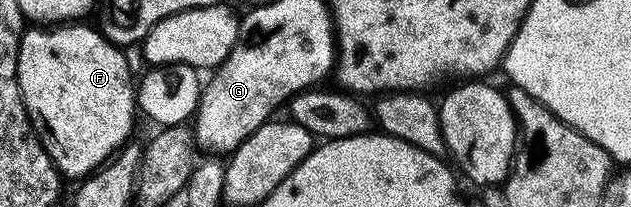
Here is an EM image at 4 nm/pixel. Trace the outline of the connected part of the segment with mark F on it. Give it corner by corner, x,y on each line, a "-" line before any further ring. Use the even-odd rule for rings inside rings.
72,22
55,28
36,26
27,29
20,42
18,64
19,89
22,90
23,102
28,117
30,117
32,125
34,125
36,132
44,143
44,147
55,162
56,168
59,169
61,175
65,179
70,178
76,180
76,182
89,178
98,172
100,168
105,167
121,151
121,148
125,147
133,139
131,136
134,132
136,116
138,117
136,80
132,78
132,68
125,56
127,53
121,47
117,47
107,40
99,29
95,27
92,29
86,25
82,22

